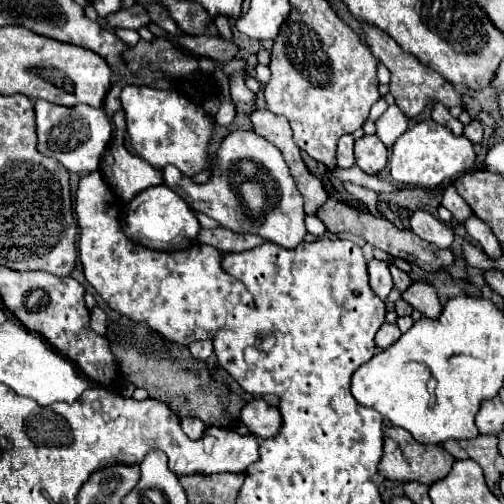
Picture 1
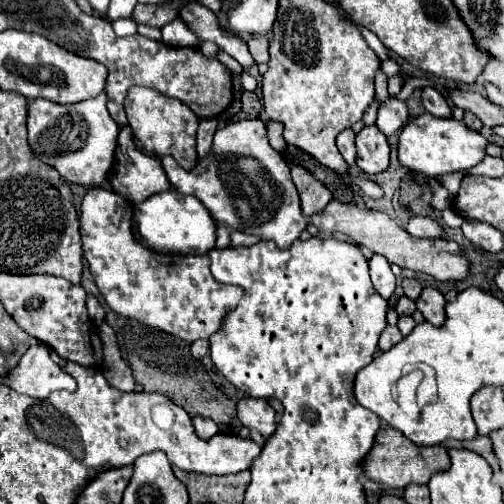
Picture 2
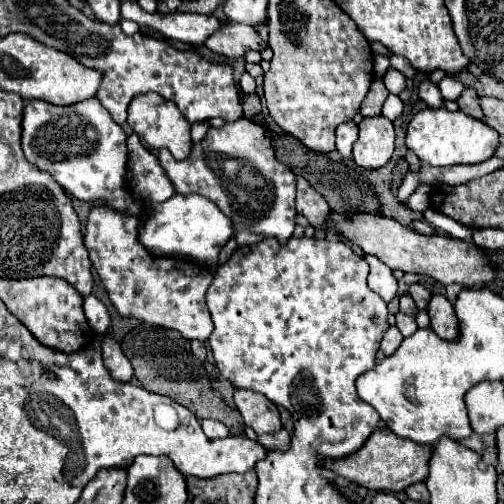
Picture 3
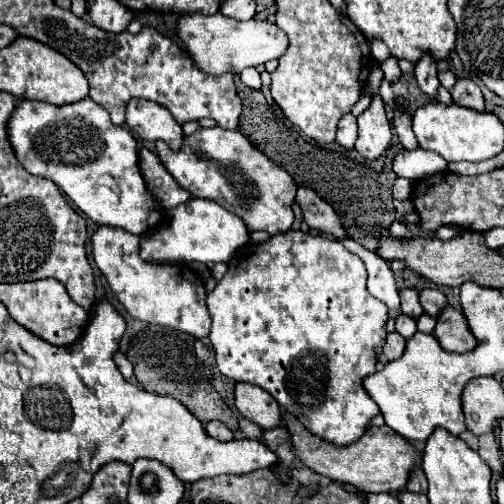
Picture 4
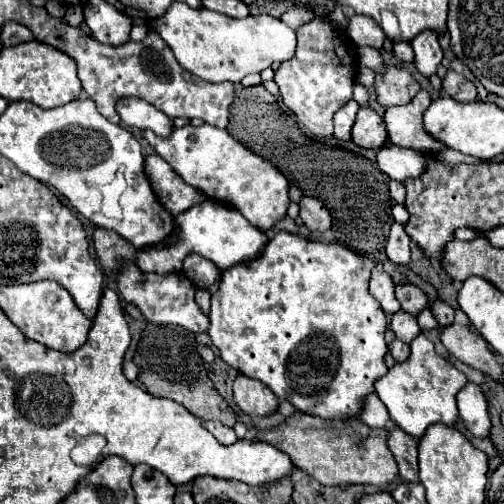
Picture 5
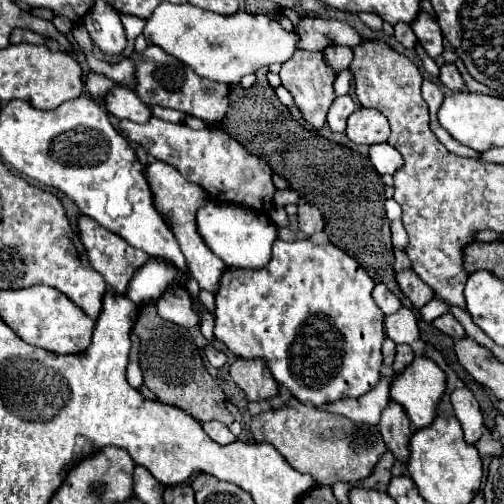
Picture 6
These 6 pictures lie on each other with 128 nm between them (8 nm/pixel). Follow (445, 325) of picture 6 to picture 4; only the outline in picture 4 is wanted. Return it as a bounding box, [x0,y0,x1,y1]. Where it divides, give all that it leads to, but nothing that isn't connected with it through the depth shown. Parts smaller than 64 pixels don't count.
[420,288,446,316]

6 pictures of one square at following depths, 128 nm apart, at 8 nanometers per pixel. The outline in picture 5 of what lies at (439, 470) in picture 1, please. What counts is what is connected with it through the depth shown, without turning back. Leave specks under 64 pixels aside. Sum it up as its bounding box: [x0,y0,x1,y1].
[258,412,398,490]

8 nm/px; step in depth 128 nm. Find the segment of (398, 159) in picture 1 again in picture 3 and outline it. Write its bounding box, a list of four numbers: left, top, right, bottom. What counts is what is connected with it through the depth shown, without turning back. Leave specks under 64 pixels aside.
[406,108,498,166]

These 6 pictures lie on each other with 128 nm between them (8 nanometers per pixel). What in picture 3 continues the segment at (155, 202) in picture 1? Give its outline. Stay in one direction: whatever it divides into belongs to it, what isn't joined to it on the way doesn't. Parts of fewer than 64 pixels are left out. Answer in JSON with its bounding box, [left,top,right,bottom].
[138,194,232,264]

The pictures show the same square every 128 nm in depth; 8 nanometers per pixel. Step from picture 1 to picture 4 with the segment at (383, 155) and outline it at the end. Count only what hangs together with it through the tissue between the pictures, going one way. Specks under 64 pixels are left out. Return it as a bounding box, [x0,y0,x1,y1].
[356,96,392,160]

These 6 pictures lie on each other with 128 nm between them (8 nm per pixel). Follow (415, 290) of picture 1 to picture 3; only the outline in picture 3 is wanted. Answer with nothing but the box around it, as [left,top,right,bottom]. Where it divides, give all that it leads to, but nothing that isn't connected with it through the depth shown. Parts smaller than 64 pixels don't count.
[426,294,458,340]

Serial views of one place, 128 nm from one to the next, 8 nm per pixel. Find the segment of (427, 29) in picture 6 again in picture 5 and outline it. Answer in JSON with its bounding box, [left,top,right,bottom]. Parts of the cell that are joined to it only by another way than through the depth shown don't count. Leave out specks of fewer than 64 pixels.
[412,32,442,78]

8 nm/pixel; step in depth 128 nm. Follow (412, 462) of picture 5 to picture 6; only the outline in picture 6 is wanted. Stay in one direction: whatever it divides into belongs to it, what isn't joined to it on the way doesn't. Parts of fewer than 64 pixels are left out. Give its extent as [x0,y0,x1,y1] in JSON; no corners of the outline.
[380,402,412,464]

